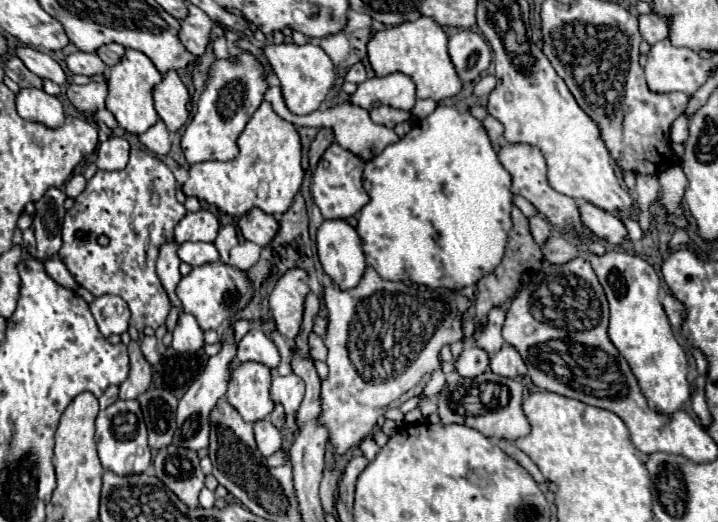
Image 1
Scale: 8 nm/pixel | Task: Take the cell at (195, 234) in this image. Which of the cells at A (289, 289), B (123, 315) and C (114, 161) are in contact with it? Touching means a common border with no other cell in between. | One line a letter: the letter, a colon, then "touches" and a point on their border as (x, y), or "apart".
A: apart
B: apart
C: apart

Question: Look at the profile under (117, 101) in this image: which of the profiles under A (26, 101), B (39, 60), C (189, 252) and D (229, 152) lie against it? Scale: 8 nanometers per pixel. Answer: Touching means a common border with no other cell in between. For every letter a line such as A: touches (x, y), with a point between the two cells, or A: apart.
A: apart
B: apart
C: apart
D: apart

